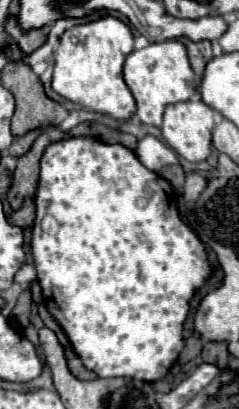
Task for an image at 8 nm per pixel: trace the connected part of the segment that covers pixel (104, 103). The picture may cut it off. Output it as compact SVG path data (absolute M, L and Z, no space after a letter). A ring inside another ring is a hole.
M103 17L99 21L77 25L61 37L53 71L53 89L61 97L71 99L85 109L105 113L117 121L129 121L135 115L135 99L123 81L123 61L131 51L133 33L115 17ZM71 37L77 37L79 41L73 43Z

